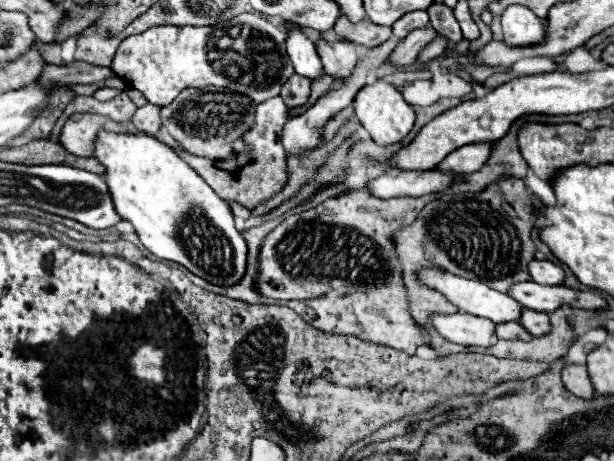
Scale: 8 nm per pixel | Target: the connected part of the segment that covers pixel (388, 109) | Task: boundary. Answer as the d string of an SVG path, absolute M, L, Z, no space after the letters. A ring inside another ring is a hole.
M376 80L376 82L360 88L360 92L354 98L354 110L356 110L356 116L362 122L362 126L372 136L372 140L380 146L400 142L412 130L414 120L416 120L414 108L402 98L402 94L392 84L388 84L384 80Z

